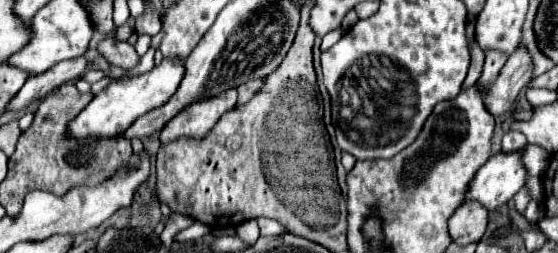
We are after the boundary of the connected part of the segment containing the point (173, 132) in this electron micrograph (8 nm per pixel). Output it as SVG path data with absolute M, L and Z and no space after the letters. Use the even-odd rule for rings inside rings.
M230 89L206 101L192 103L162 129L162 135L160 135L162 147L180 137L202 139L218 123L218 119L234 105L236 105L236 89Z

